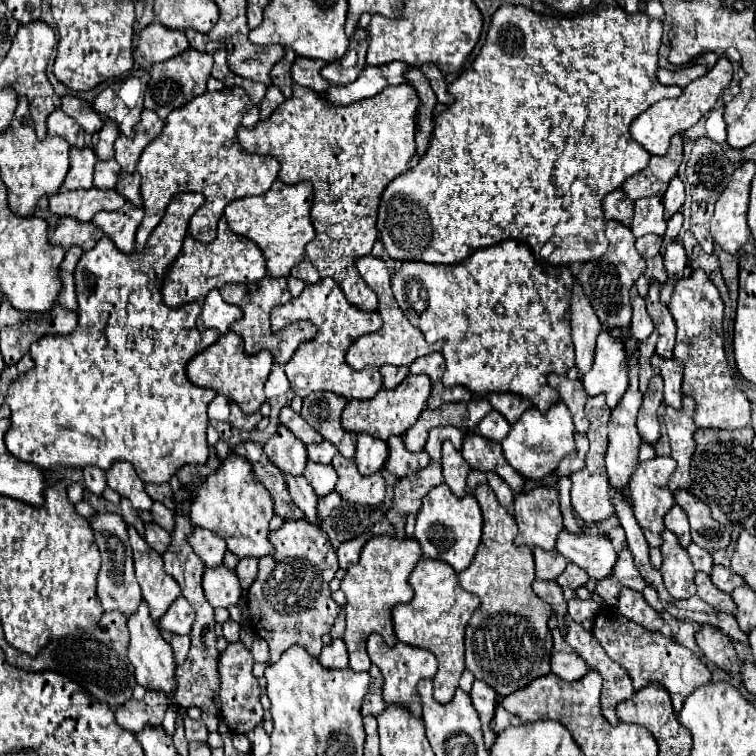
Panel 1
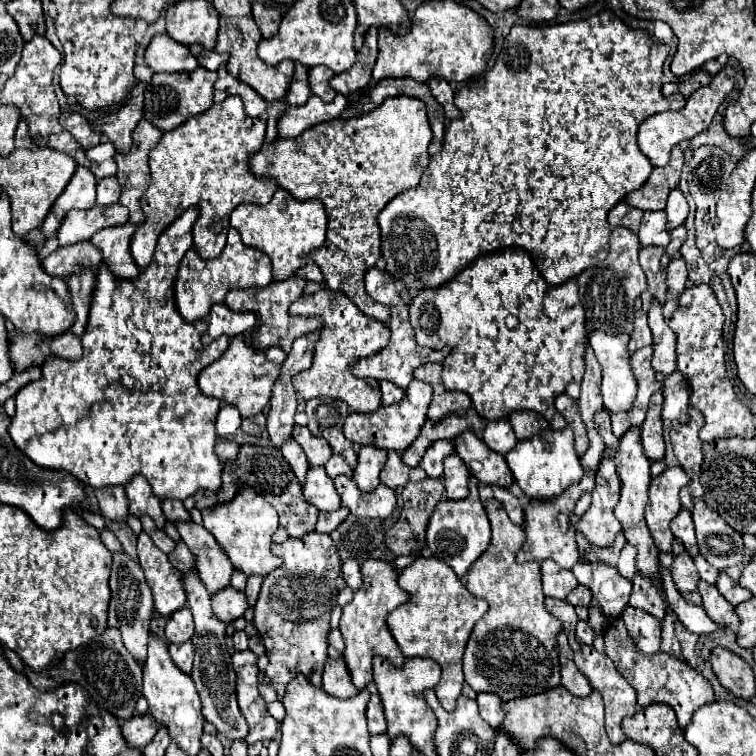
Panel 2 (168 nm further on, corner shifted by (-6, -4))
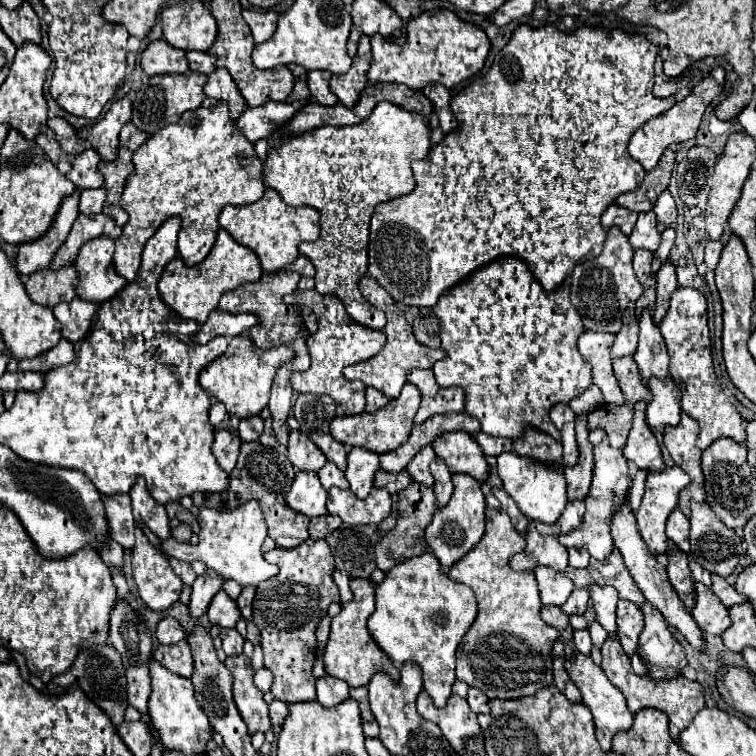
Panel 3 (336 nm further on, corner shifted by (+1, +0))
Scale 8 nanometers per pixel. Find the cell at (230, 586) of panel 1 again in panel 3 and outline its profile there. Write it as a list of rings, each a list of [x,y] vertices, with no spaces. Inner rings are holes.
[[[219,590],[213,596],[213,600],[207,608],[207,616],[209,616],[211,624],[217,624],[221,628],[235,628],[237,620],[241,620],[241,612],[237,608],[237,602],[231,600],[225,590]]]

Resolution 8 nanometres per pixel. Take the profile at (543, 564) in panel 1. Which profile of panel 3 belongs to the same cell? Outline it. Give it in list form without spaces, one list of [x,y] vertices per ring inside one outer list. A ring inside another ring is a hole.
[[[537,566],[535,576],[537,576],[537,584],[539,584],[543,604],[561,606],[569,598],[571,590],[573,590],[573,582],[563,572],[551,570],[547,566]]]

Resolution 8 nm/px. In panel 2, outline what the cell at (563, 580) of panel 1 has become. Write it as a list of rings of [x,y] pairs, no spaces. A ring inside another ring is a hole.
[[[580,584],[580,586],[576,586],[576,590],[572,590],[572,592],[568,594],[566,602],[572,604],[572,606],[590,606],[590,602],[592,602],[592,592],[590,592],[586,586]]]

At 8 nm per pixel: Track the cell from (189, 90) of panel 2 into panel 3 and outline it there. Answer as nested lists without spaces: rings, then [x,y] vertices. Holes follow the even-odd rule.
[[[193,70],[185,72],[185,74],[157,74],[157,76],[149,76],[147,82],[143,82],[139,86],[139,90],[135,92],[135,100],[133,100],[133,118],[131,122],[147,132],[147,134],[155,134],[159,128],[167,126],[167,124],[175,124],[183,112],[187,110],[195,110],[201,106],[201,102],[205,100],[205,92],[203,86],[207,82],[205,74],[197,74]]]

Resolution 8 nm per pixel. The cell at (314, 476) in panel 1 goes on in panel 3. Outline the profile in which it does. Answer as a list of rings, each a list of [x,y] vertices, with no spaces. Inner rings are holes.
[[[297,472],[287,494],[287,504],[309,518],[317,518],[327,512],[325,502],[327,490],[321,486],[319,476],[315,472]]]

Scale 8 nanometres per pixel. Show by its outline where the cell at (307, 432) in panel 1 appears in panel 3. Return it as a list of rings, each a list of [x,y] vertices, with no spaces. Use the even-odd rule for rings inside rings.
[[[291,430],[287,456],[297,470],[305,470],[305,472],[319,472],[321,466],[327,462],[319,446],[315,446],[315,442],[311,442],[309,438],[305,438],[301,430]]]

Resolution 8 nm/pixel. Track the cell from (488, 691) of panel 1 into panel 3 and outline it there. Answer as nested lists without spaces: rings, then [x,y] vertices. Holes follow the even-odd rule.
[[[469,688],[469,694],[467,694],[467,702],[471,706],[473,712],[477,714],[483,714],[483,712],[489,712],[489,698],[481,692],[481,690],[475,690],[475,688]]]

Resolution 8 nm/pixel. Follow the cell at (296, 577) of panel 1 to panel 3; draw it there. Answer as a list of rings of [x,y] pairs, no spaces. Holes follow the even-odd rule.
[[[307,538],[293,550],[273,548],[265,560],[279,566],[279,574],[257,586],[253,600],[253,622],[261,630],[261,648],[265,668],[273,674],[273,698],[281,702],[315,700],[315,678],[311,674],[317,650],[315,630],[327,614],[331,602],[339,602],[333,582],[333,554],[325,540]]]

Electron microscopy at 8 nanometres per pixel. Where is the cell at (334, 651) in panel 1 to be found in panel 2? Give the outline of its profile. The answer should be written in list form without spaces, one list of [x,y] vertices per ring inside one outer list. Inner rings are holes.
[[[330,658],[330,660],[326,662],[322,688],[324,688],[330,696],[336,696],[336,698],[352,698],[352,696],[356,696],[356,694],[360,692],[360,690],[356,690],[356,688],[352,686],[348,668],[346,668],[346,664],[344,664],[342,658],[338,658],[338,660]]]

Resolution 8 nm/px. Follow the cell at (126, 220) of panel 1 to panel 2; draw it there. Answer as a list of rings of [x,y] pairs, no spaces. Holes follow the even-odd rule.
[[[130,222],[126,226],[104,228],[92,236],[92,244],[102,252],[102,262],[108,266],[116,280],[132,280],[140,274],[138,266],[130,256],[130,238],[136,226]]]

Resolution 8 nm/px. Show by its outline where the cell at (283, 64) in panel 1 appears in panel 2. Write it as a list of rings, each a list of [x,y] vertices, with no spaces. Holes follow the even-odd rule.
[[[296,62],[296,72],[294,72],[294,80],[290,84],[286,102],[290,106],[302,106],[304,102],[308,102],[310,98],[310,86],[308,86],[308,68],[300,66],[300,62]]]

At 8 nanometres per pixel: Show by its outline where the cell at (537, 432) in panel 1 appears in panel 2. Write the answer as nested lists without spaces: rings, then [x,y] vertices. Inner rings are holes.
[[[570,426],[562,432],[544,432],[542,438],[530,438],[518,442],[512,452],[508,452],[506,462],[512,470],[514,482],[530,500],[548,500],[562,494],[572,482],[580,482],[584,470],[580,466],[580,458],[574,450],[574,436]]]

